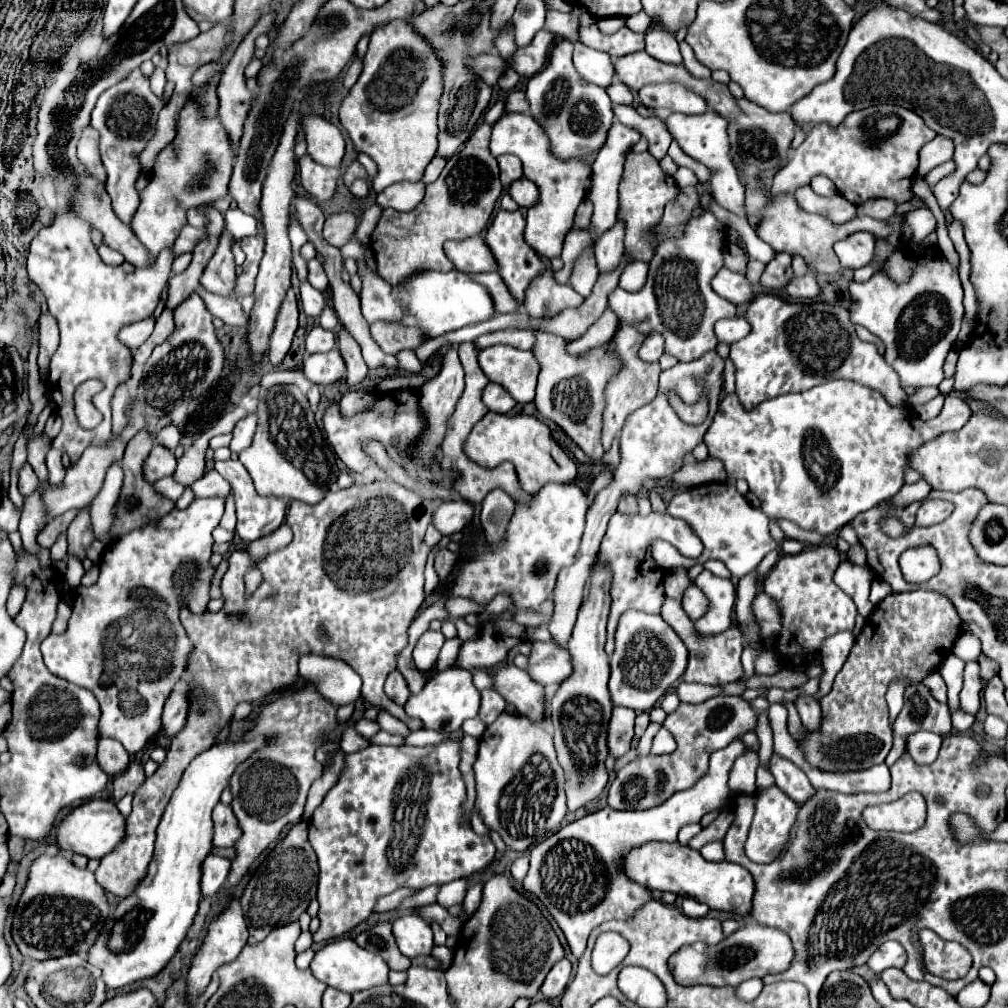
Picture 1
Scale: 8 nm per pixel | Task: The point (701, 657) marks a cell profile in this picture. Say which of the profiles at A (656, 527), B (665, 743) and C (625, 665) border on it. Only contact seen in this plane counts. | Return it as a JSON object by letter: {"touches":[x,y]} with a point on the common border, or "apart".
{"A":{"touches":[662,604]},"B":"apart","C":{"touches":[682,642]}}

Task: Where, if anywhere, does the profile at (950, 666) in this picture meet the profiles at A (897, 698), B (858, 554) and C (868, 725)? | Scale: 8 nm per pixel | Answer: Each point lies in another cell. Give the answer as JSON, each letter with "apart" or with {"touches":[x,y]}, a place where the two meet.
{"A":"apart","B":"apart","C":{"touches":[942,661]}}

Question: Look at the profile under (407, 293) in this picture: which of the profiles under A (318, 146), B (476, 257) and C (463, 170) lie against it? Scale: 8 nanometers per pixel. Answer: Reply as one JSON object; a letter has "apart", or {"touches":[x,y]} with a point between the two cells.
{"A":"apart","B":{"touches":[461,271]},"C":{"touches":[410,274]}}

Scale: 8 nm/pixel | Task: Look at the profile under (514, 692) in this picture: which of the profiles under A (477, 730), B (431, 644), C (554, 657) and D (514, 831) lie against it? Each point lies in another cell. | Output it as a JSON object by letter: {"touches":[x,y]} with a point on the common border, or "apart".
{"A":"apart","B":"apart","C":{"touches":[534,679]},"D":{"touches":[531,718]}}

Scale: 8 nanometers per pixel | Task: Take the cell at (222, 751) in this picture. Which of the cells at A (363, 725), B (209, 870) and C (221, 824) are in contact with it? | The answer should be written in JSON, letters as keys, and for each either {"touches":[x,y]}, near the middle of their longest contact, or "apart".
{"A":"apart","B":{"touches":[201,875]},"C":{"touches":[213,822]}}

